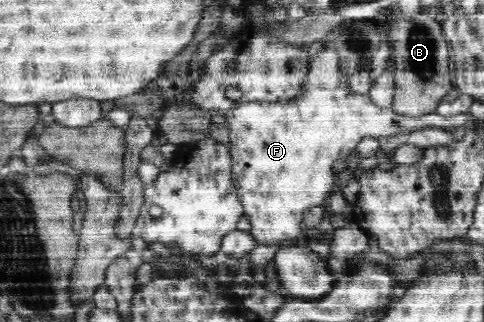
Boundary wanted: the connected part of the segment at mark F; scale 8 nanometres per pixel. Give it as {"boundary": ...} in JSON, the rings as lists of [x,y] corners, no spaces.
{"boundary":[[[326,47],[322,51],[318,51],[314,58],[311,60],[311,72],[310,72],[310,84],[308,84],[310,91],[308,91],[308,96],[304,96],[299,103],[296,104],[266,104],[266,103],[246,103],[242,104],[234,110],[230,111],[228,114],[223,114],[224,117],[227,118],[229,126],[229,135],[231,138],[231,145],[229,146],[230,155],[232,155],[232,164],[235,179],[237,180],[237,195],[240,197],[240,200],[243,204],[243,216],[246,216],[250,221],[250,225],[252,225],[252,230],[249,232],[254,239],[254,243],[256,246],[277,246],[280,248],[282,246],[290,245],[291,240],[294,240],[296,236],[300,236],[300,232],[302,231],[302,225],[304,225],[304,218],[306,211],[312,206],[322,205],[324,200],[331,195],[332,192],[336,190],[334,188],[334,182],[336,182],[336,175],[334,175],[334,162],[335,161],[344,161],[347,157],[355,150],[357,144],[366,140],[368,136],[394,136],[396,134],[404,134],[407,132],[412,132],[413,130],[420,130],[426,127],[434,127],[434,128],[446,128],[452,129],[453,131],[460,127],[464,126],[467,122],[468,113],[460,112],[460,114],[456,114],[456,116],[452,117],[442,117],[438,113],[428,114],[420,117],[412,117],[412,116],[403,116],[397,114],[396,111],[392,111],[391,109],[382,109],[378,106],[375,106],[370,99],[369,94],[366,95],[358,95],[353,96],[347,92],[347,80],[348,77],[342,74],[339,65],[339,54],[337,48],[334,47]]]}

